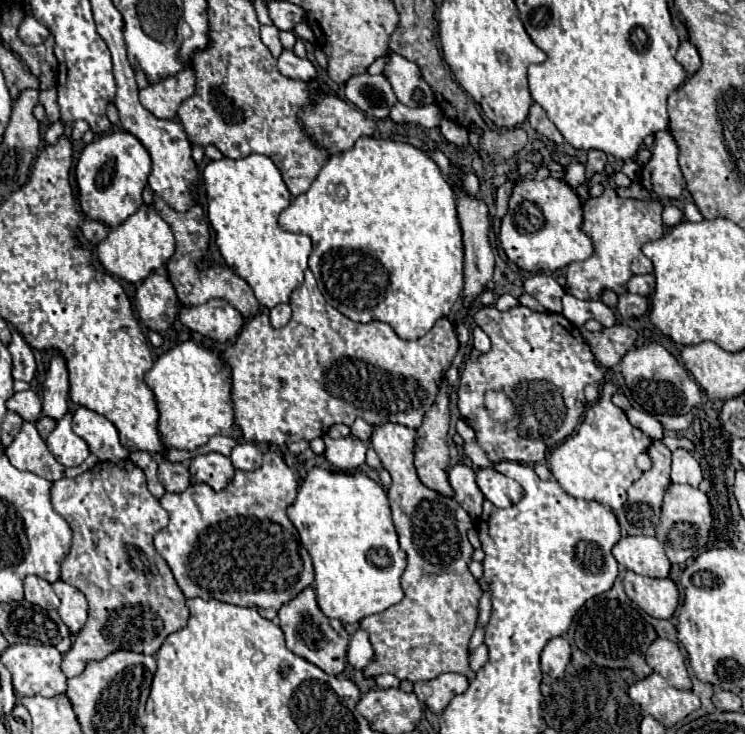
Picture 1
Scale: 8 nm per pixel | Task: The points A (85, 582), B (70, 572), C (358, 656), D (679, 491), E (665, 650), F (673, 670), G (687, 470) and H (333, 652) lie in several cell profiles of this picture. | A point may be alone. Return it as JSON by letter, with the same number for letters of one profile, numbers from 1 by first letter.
{"A":1,"B":1,"C":2,"D":3,"E":4,"F":4,"G":5,"H":6}

